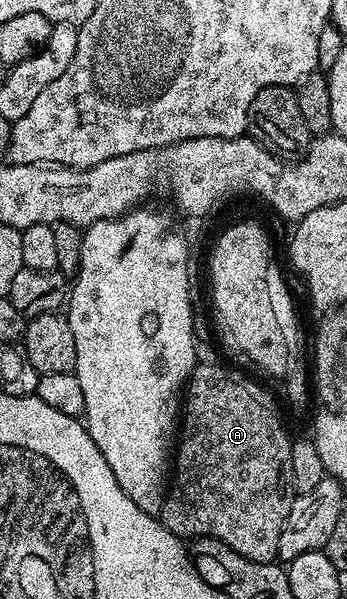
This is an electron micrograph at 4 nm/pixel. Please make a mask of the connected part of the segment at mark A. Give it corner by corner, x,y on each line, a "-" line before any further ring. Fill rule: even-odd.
192,304
191,318
193,319
193,335
195,336
195,370
185,386
185,400
181,405
181,428
177,433
177,448
173,453
173,476
169,481
169,488
166,490
163,506
157,515
160,525
164,525
174,537
180,539
194,539
197,537
212,537
237,551
245,559
253,559
253,563
272,563
278,558
277,539
281,539
281,527
285,523
285,515
289,504
289,482
288,465
290,463
290,449
293,442
292,435
287,434
287,429
283,426
283,421
279,418
279,409
275,406
275,401
254,381
254,376
246,377
243,373
238,373
235,369
226,369
223,365
203,365
203,361
211,361
215,357
215,349
211,346
211,325
207,322
206,304

